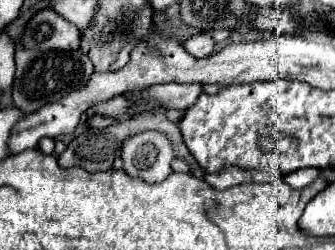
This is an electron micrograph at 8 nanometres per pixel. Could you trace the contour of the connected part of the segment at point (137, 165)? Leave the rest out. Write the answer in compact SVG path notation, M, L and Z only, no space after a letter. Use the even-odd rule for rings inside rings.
M146 130L128 138L122 152L124 170L130 176L138 176L148 182L162 182L170 174L174 158L174 144L158 130Z

